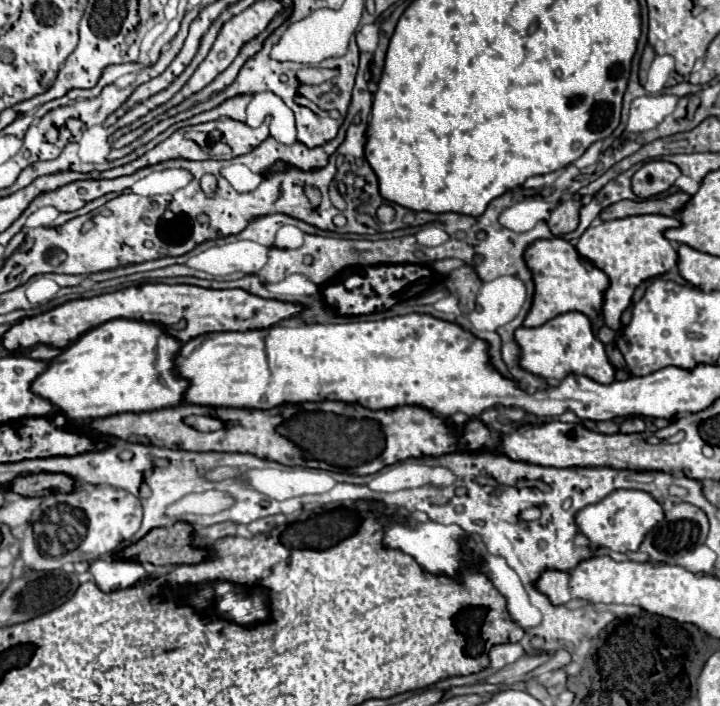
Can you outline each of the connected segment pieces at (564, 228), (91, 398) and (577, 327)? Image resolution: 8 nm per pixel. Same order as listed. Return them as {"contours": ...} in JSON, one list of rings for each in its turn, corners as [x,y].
{"contours":[[[[570,199],[570,201],[562,201],[548,219],[548,227],[552,231],[552,235],[560,237],[564,233],[572,233],[578,227],[578,211],[580,211],[582,203],[578,199]]],[[[112,319],[74,341],[62,351],[62,357],[50,361],[46,373],[34,383],[32,391],[56,405],[70,421],[90,423],[94,419],[118,413],[146,413],[184,403],[190,383],[174,369],[182,343],[166,327],[134,321]]],[[[564,313],[550,319],[546,325],[528,329],[522,327],[516,333],[518,345],[522,345],[522,367],[530,373],[538,373],[544,379],[562,379],[568,373],[586,375],[598,383],[614,381],[614,367],[606,357],[602,341],[594,335],[592,323],[584,313]]]]}

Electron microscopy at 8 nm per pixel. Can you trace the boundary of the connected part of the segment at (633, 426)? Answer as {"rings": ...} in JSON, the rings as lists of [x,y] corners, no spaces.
{"rings":[[[638,416],[627,417],[620,425],[620,432],[624,434],[642,433],[645,429],[644,420]]]}

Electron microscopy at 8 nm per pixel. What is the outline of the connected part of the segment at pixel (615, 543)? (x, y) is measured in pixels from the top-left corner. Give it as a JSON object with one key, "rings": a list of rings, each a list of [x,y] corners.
{"rings":[[[614,491],[600,503],[584,507],[576,515],[576,525],[578,525],[578,531],[584,537],[588,537],[592,547],[608,549],[614,553],[628,553],[628,551],[638,551],[644,535],[656,523],[660,523],[662,517],[664,517],[664,511],[662,511],[660,503],[654,497],[650,497],[648,493],[644,493],[644,491]]]}

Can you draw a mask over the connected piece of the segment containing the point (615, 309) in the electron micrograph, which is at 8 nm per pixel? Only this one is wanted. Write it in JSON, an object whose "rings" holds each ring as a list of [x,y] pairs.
{"rings":[[[638,215],[638,217],[614,219],[614,221],[604,221],[600,225],[594,225],[590,229],[586,229],[584,235],[578,239],[578,243],[576,243],[578,253],[582,257],[590,259],[610,279],[610,287],[606,291],[604,307],[602,307],[606,327],[620,331],[622,329],[620,317],[630,307],[636,287],[648,279],[668,273],[670,269],[674,269],[678,265],[678,251],[664,237],[664,231],[680,227],[680,225],[682,223],[678,221],[678,217]]]}

